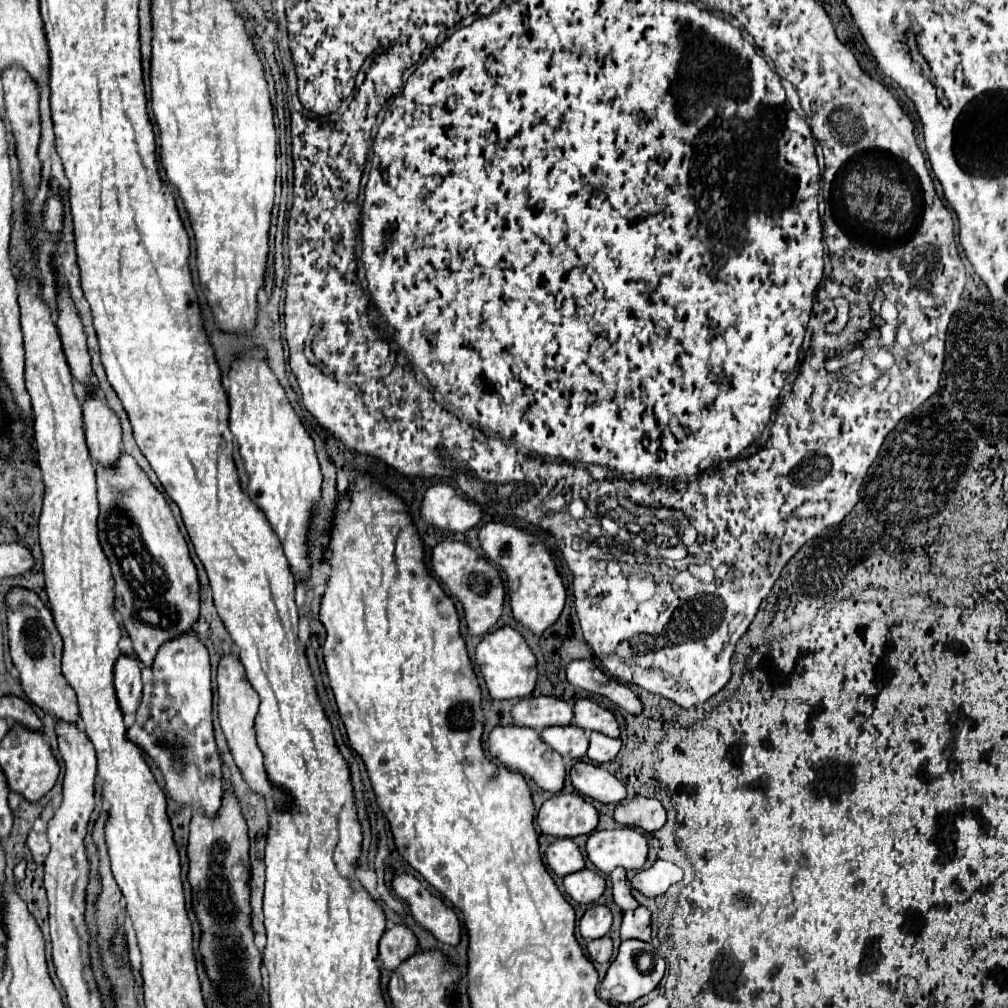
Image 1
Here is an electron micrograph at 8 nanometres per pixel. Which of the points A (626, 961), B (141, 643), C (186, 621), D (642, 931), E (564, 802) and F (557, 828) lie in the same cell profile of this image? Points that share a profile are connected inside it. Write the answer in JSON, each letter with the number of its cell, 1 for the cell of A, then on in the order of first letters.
{"A":1,"B":2,"C":2,"D":3,"E":4,"F":4}

